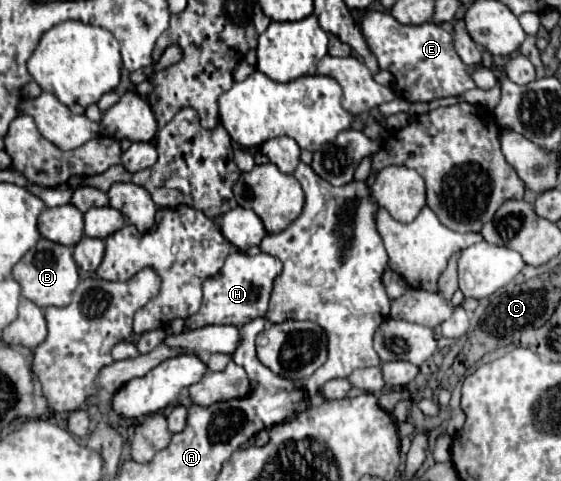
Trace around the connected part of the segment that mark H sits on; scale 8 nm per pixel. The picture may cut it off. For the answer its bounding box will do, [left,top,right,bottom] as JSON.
[185,253,281,329]

